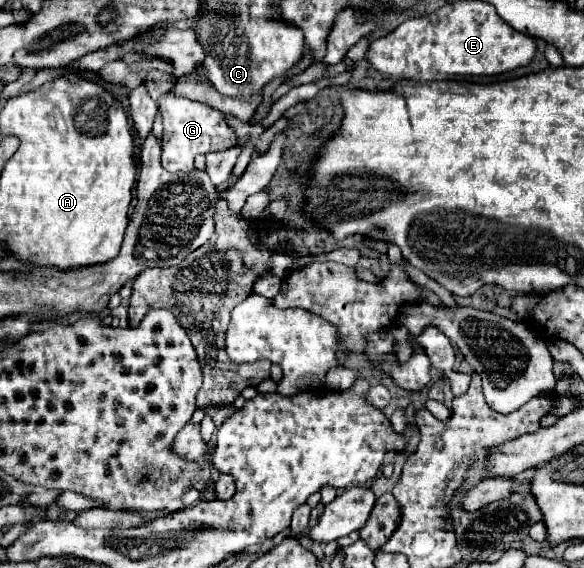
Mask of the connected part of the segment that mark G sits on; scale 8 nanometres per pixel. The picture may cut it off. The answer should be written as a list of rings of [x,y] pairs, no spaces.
[[[163,94],[157,100],[161,114],[163,114],[163,168],[169,172],[179,172],[179,170],[193,170],[193,158],[197,154],[205,152],[217,152],[217,150],[227,150],[237,144],[235,132],[229,130],[223,114],[219,110],[213,110],[209,106],[203,106],[199,102],[187,100],[187,98],[177,98],[173,94]]]

